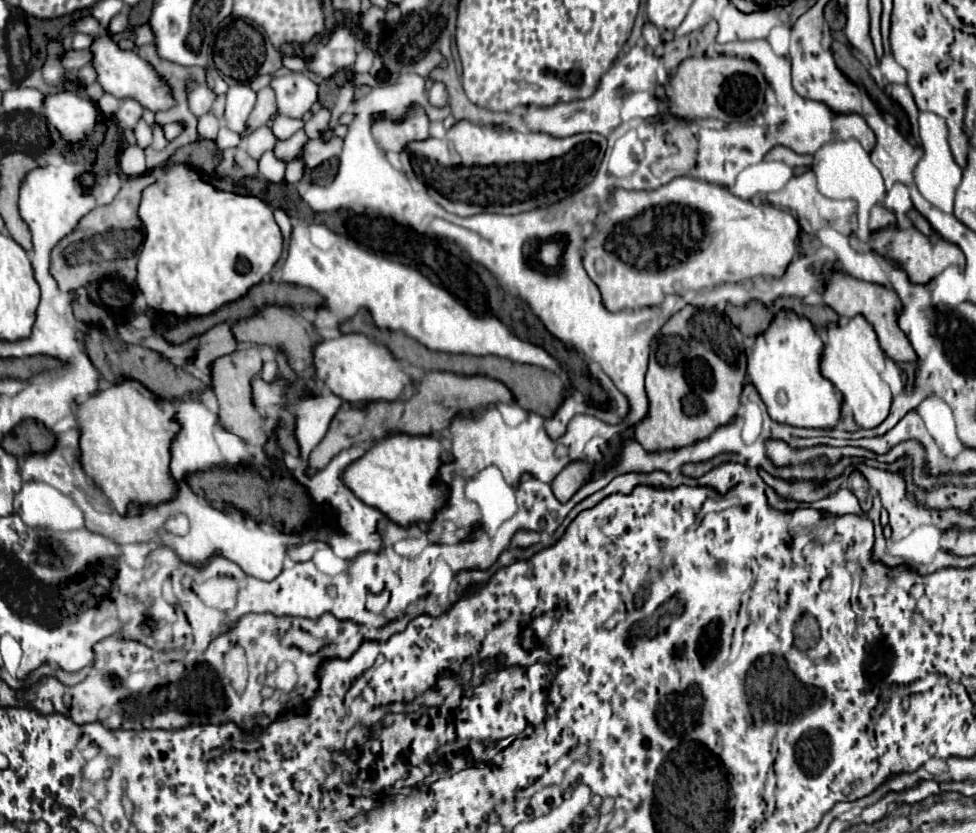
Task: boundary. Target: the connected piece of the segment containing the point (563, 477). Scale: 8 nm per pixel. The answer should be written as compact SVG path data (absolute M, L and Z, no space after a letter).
M574 460L572 464L568 464L568 468L564 468L564 472L560 472L560 476L556 476L556 480L552 482L552 492L560 502L568 502L572 494L590 478L590 474L592 466L588 462Z

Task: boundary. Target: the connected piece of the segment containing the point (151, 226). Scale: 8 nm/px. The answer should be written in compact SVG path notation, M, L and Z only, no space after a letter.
M168 162L160 170L158 180L142 192L138 216L146 230L138 256L138 288L150 308L176 316L210 314L222 304L242 298L254 284L270 274L282 254L282 232L274 220L272 208L264 200L218 190L190 164Z

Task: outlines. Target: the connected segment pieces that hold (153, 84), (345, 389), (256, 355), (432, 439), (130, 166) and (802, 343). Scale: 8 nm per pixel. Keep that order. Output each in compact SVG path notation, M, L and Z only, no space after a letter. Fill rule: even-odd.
M106 30L94 38L94 42L88 50L92 54L92 66L98 74L98 82L104 88L104 92L108 92L116 98L134 98L152 112L166 110L174 104L168 94L168 88L160 82L156 70L150 68L142 58L138 58L138 54L134 50L122 50L118 46L118 42L112 40L112 36Z
M342 334L338 338L322 340L312 350L312 358L316 378L356 408L362 408L374 400L396 400L402 388L410 382L408 374L400 370L398 360L390 356L386 346L368 340L364 334Z
M240 346L240 350L220 356L210 364L210 388L218 400L218 420L220 426L236 436L240 436L242 440L250 442L250 444L264 444L264 418L252 408L250 404L250 380L254 376L260 374L262 368L262 356L260 356L260 348L258 346ZM250 370L250 376L248 376Z
M390 434L384 438L384 444L372 444L362 458L352 462L344 472L344 484L360 498L364 504L382 510L390 520L400 526L412 522L426 524L444 504L448 490L440 484L432 486L432 480L438 474L440 462L450 460L450 454L440 444L436 434L430 436L408 436L408 434Z
M126 144L120 150L120 170L124 176L142 176L146 172L146 164L144 164L144 150L138 144Z
M780 312L780 316L776 316L776 320L772 320L772 324L768 326L768 332L764 332L764 336L756 336L754 344L748 348L746 374L760 392L772 420L806 428L834 428L840 422L842 414L834 386L820 374L820 352L822 340L816 336L812 322L804 320L804 316L792 316L792 312Z

